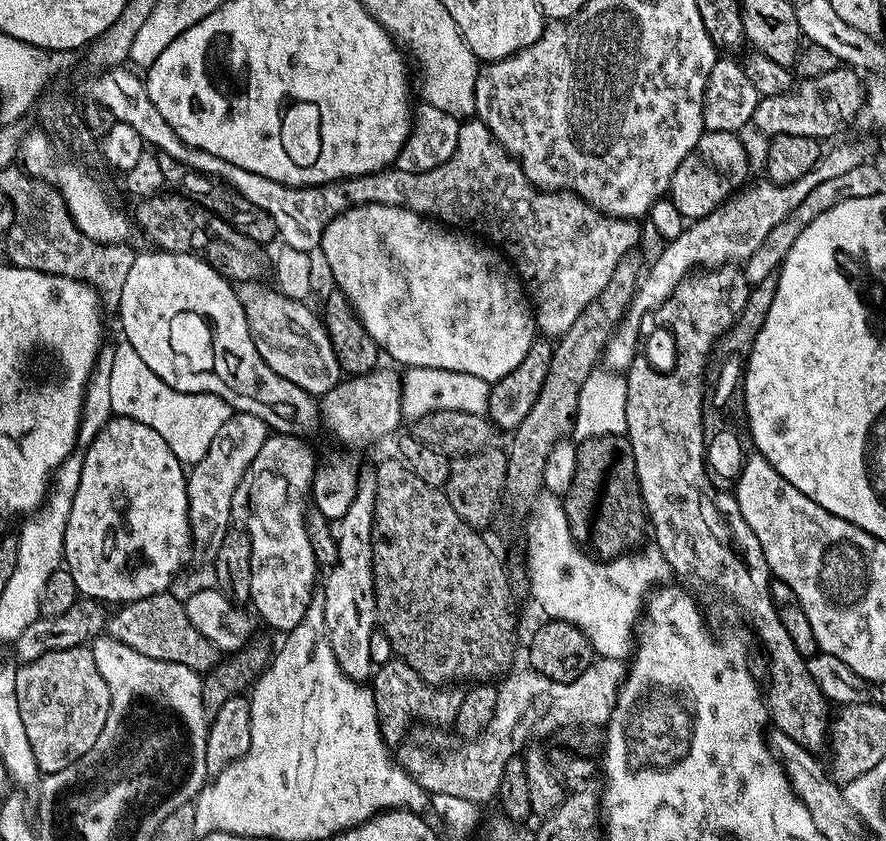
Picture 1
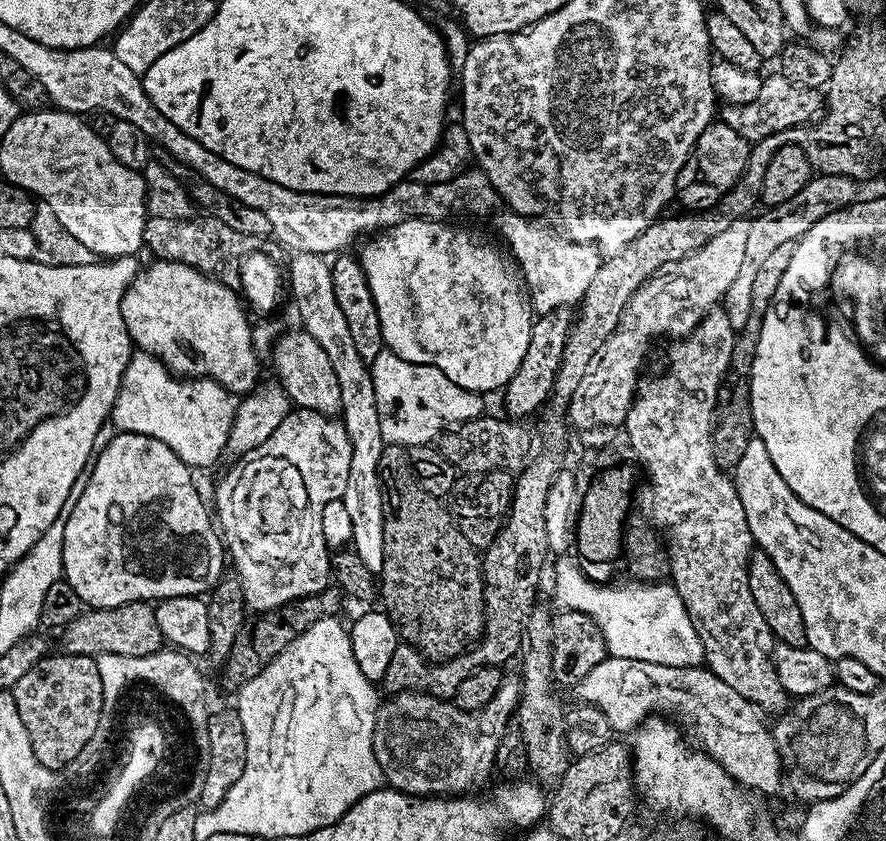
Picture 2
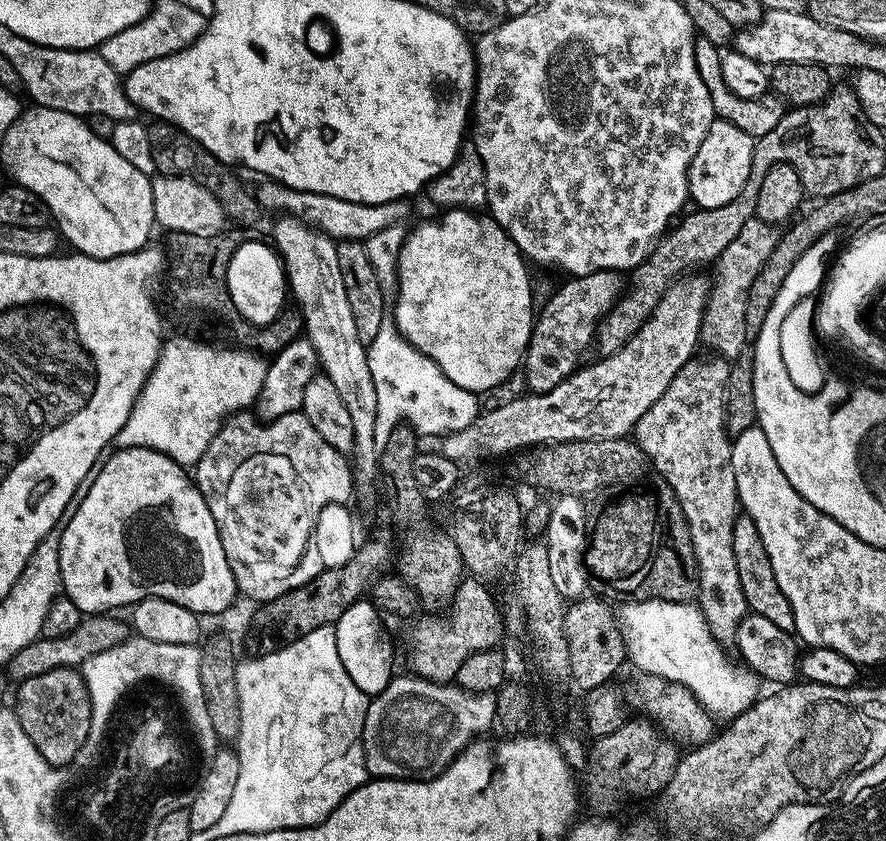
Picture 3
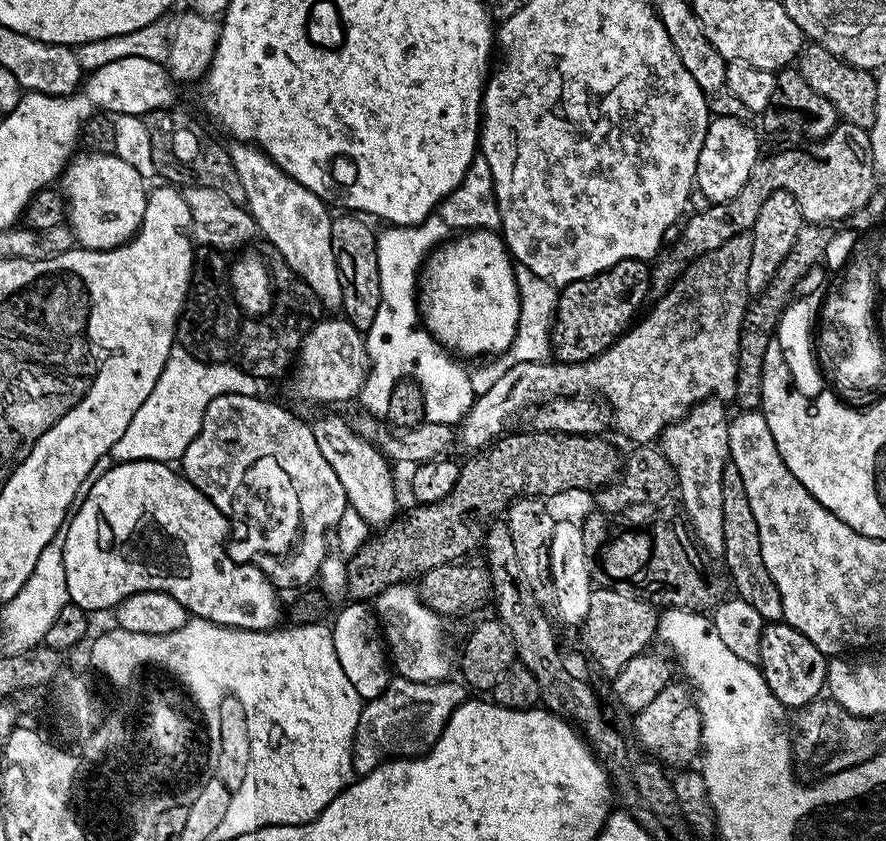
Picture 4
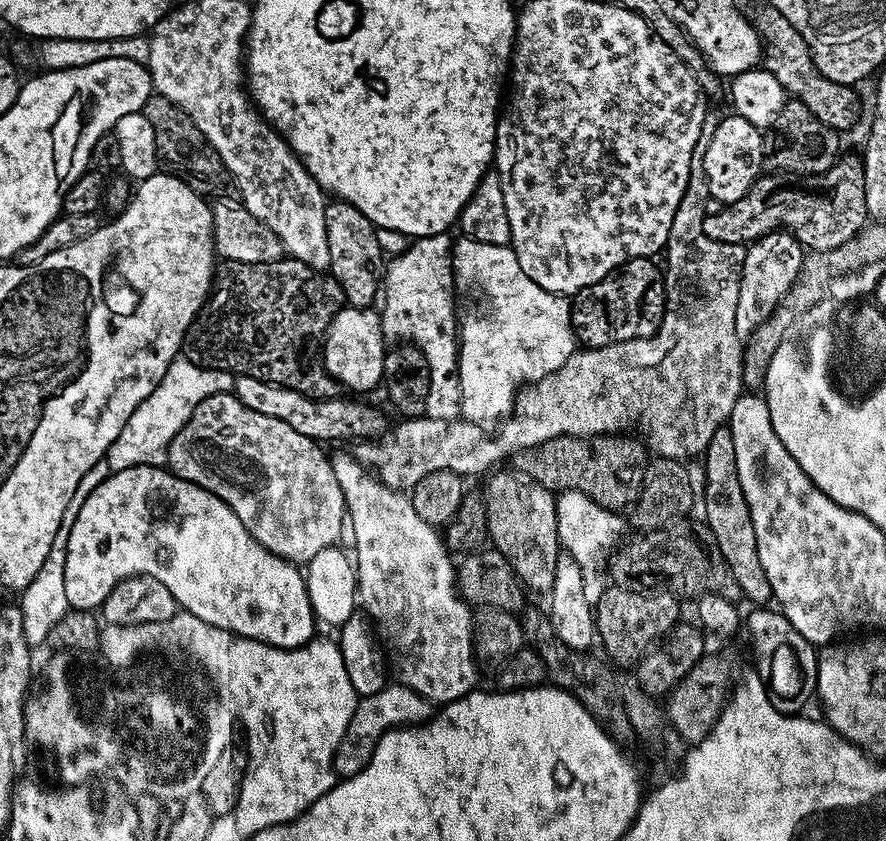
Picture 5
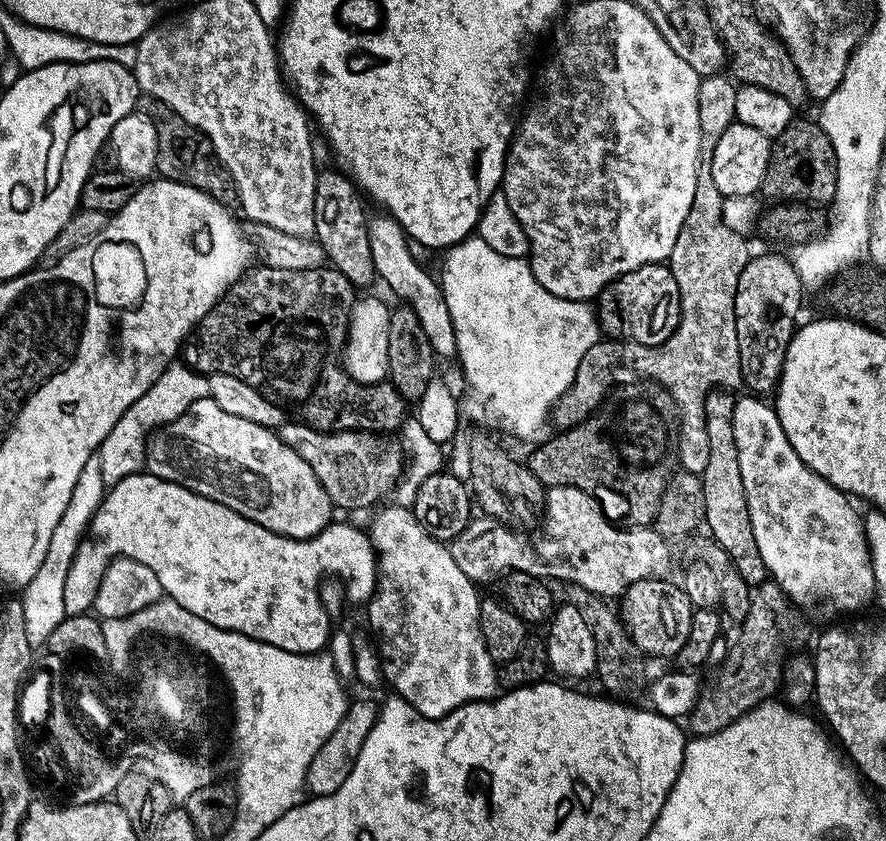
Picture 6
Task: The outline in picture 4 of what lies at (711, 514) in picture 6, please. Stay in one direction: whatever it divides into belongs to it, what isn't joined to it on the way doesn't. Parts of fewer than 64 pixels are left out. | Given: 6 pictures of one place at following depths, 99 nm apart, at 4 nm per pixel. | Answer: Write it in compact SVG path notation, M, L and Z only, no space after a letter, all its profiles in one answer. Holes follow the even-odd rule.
M729 462L726 470L722 470L722 538L724 539L724 555L722 563L728 567L731 587L739 599L750 602L758 614L766 622L783 621L782 594L778 594L778 586L774 586L774 578L770 578L766 563L762 560L762 545L758 532L757 519L750 510L750 501L743 488L742 475L738 466Z

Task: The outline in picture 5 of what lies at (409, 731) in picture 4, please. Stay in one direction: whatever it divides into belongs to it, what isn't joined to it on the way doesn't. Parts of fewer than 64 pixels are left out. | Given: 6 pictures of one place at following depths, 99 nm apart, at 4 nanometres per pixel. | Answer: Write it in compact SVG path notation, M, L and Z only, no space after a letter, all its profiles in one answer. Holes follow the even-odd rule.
M399 682L385 683L384 688L378 690L378 694L359 697L354 718L350 718L350 726L346 726L342 742L338 742L332 769L340 778L358 774L370 762L374 746L384 737L384 733L392 728L407 728L422 724L433 715L433 712L433 705L426 698L422 698L417 692Z

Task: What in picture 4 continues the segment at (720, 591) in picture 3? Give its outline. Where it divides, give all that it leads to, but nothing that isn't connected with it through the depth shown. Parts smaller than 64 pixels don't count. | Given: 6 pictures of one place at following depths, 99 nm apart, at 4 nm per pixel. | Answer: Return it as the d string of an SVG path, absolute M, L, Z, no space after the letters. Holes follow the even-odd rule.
M719 399L704 400L695 404L680 420L664 429L658 447L676 472L678 496L684 503L682 509L690 531L701 549L709 557L724 555L722 538L722 470L730 462L728 450L728 426L730 413Z

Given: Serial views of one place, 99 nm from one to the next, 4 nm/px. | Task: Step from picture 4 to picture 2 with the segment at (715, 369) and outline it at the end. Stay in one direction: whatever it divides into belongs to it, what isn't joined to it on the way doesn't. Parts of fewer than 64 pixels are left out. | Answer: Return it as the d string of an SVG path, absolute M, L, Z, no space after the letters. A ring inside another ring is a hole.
M816 174L813 175L810 182L806 182L806 186L802 186L802 190L798 190L798 194L794 194L794 198L781 204L765 207L764 213L761 211L749 223L750 235L746 237L746 254L742 261L742 267L738 270L738 278L734 278L734 282L730 282L730 290L726 290L722 301L724 313L730 318L732 328L739 330L746 326L746 318L750 318L750 310L752 309L750 293L754 287L754 277L758 275L758 269L763 266L764 260L768 258L770 253L777 246L783 246L784 243L791 240L799 240L801 236L807 234L810 226L814 226L814 222L857 203L862 196L860 188L861 185L850 179L849 176Z

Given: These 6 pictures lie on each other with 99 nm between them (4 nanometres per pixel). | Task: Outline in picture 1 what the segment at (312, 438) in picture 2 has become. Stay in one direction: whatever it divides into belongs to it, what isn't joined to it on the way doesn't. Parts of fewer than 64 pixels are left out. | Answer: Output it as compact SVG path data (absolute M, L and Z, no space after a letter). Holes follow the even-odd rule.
M381 367L365 376L348 376L341 379L325 396L319 397L318 407L323 423L332 427L332 432L340 440L376 440L388 436L402 421L400 410L400 390L402 380L390 369ZM272 434L269 435L268 441L262 446L262 450L258 450L258 458L254 458L254 462L250 462L250 466L246 470L246 474L242 478L242 482L238 482L238 490L234 494L232 499L232 507L238 513L244 521L242 521L242 527L245 532L248 533L250 538L250 604L254 609L256 607L255 615L265 620L272 628L277 628L278 631L284 632L283 634L291 633L294 626L298 626L298 622L304 620L306 610L312 604L314 599L314 593L317 591L318 580L316 584L316 572L318 573L318 565L314 558L314 550L310 546L310 534L308 533L308 521L306 519L306 507L304 503L309 503L310 493L312 490L312 479L316 473L316 466L318 463L318 457L312 453L312 448L307 444L305 437L300 434Z

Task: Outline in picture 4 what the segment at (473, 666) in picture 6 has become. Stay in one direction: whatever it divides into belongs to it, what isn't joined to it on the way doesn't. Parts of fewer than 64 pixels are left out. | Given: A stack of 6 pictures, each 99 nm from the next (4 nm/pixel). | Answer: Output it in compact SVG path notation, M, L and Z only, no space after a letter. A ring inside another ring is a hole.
M320 416L317 420L313 419L311 425L314 442L318 442L322 458L326 458L334 474L338 474L338 482L342 482L342 490L351 511L361 521L364 519L366 523L373 524L376 530L383 529L397 519L396 488L392 485L392 472L388 469L390 464L375 443L359 436L355 427L340 416ZM399 582L391 584L389 588L382 590L374 598L374 611L376 619L380 622L380 630L386 645L386 651L391 667L395 675L402 680L410 682L438 682L447 680L454 672L454 656L448 653L448 648L444 645L444 624L445 621L420 600L419 591L415 587L411 588L411 583Z

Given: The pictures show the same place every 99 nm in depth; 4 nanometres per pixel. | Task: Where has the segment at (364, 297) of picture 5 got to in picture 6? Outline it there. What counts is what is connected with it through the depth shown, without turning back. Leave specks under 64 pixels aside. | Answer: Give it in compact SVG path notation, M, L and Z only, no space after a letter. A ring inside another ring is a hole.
M328 168L317 171L314 186L314 230L315 239L320 242L327 256L327 263L337 268L357 289L364 290L371 280L377 279L374 260L370 252L368 233L369 213L364 213L360 201L362 192L351 176L343 171ZM341 172L341 173L340 173Z

